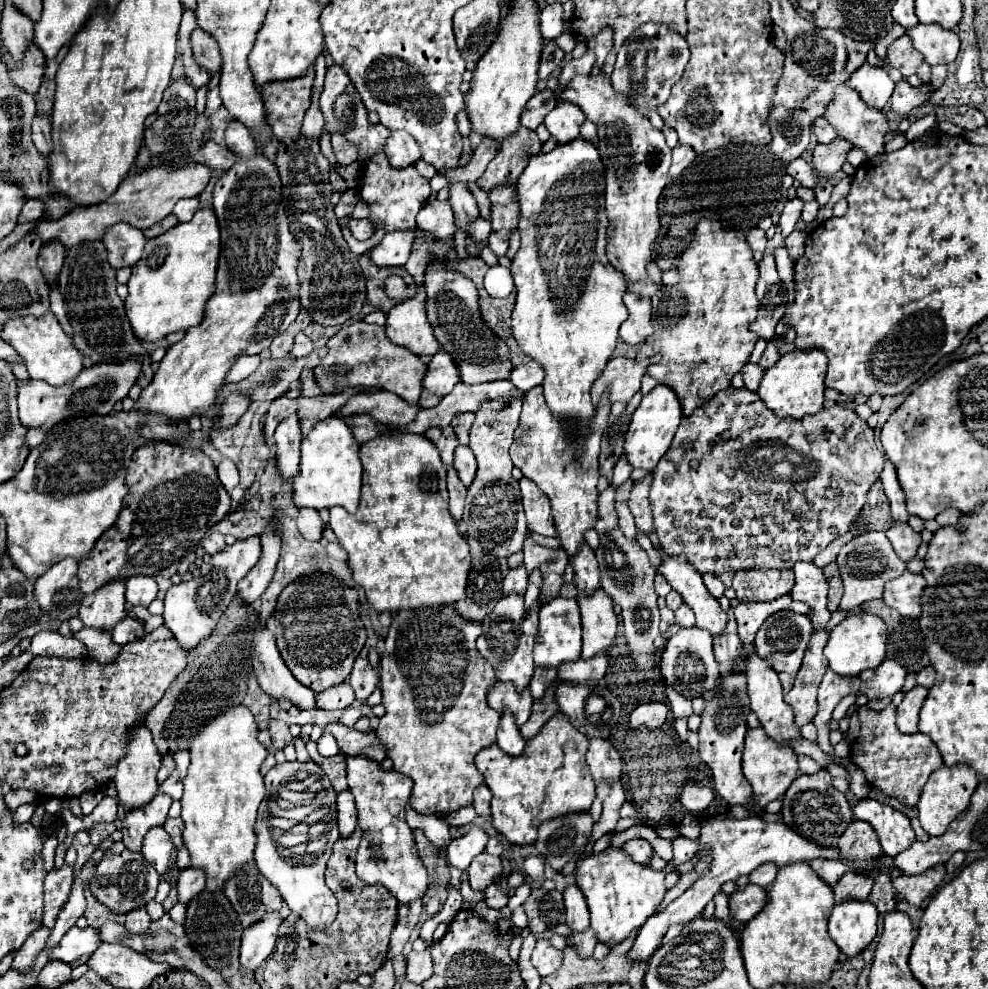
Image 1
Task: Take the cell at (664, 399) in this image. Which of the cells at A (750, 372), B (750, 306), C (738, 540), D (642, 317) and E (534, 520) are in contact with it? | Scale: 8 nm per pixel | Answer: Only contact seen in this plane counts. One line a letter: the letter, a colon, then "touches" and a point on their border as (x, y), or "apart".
A: apart
B: touches (676, 394)
C: touches (670, 444)
D: apart
E: apart

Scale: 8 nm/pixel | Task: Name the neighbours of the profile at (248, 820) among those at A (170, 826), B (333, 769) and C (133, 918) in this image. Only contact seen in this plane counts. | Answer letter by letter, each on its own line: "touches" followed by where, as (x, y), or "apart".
A: touches (183, 829)
B: apart
C: apart

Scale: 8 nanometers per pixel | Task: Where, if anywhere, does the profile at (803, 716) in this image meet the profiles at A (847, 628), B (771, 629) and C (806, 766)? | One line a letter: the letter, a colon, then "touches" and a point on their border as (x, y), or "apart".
A: touches (824, 653)
B: touches (804, 653)
C: apart

